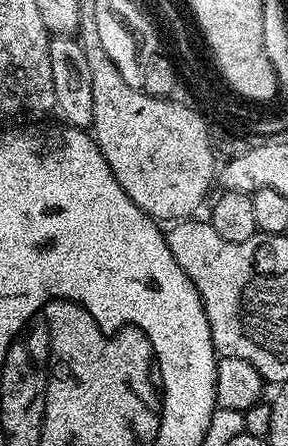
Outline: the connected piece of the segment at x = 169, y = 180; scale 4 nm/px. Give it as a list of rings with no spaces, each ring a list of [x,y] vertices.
[[[78,24],[76,39],[82,45],[84,58],[88,62],[88,71],[92,77],[92,135],[98,143],[100,154],[105,158],[106,165],[112,170],[116,182],[132,198],[140,210],[144,210],[159,222],[177,222],[195,215],[194,212],[202,203],[207,203],[206,195],[210,192],[210,183],[216,180],[215,145],[206,148],[206,138],[212,132],[202,132],[203,120],[198,116],[190,116],[186,108],[174,108],[174,104],[162,104],[142,91],[141,87],[130,85],[127,78],[120,78],[118,72],[110,66],[109,60],[103,56],[98,44],[98,35],[94,33],[93,24]]]

